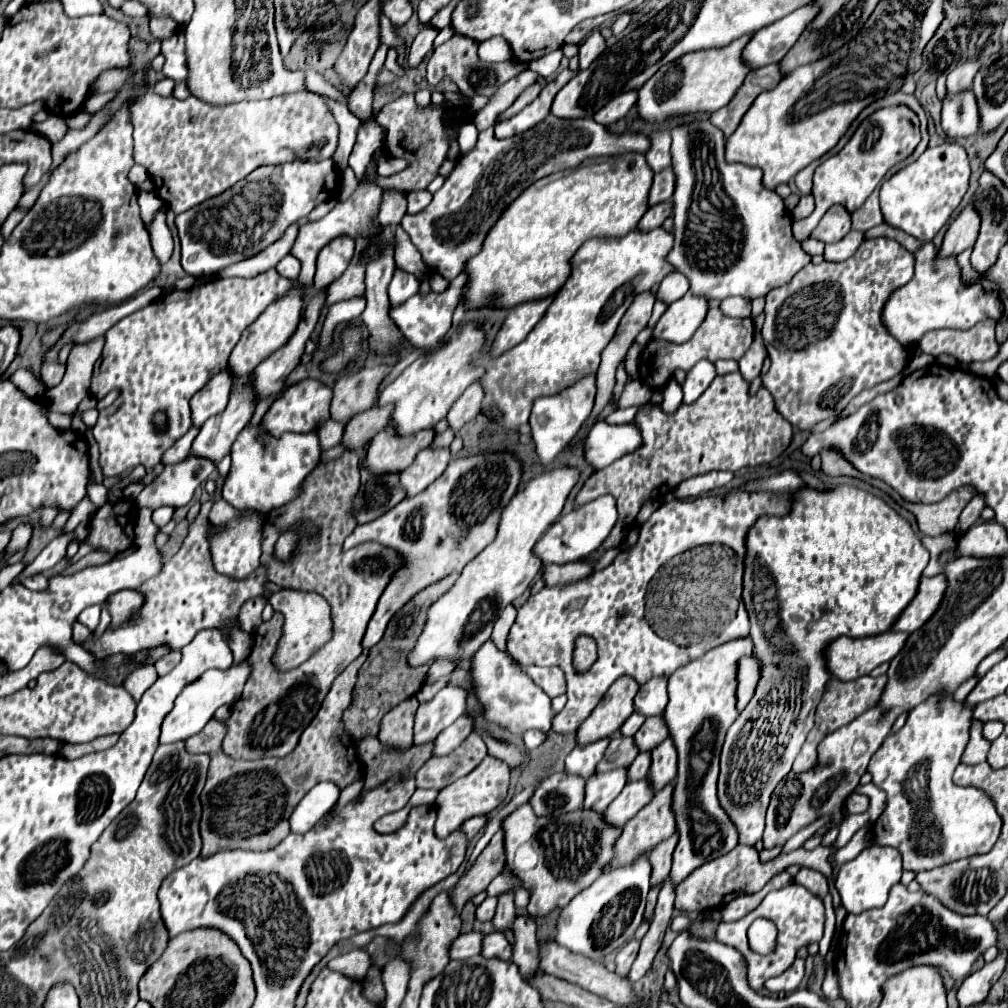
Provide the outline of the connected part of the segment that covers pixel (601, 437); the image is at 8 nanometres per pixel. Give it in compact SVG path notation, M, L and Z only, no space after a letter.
M598 420L586 440L586 462L592 468L604 468L618 458L636 452L640 448L642 436L634 422L628 424L608 424L604 420Z

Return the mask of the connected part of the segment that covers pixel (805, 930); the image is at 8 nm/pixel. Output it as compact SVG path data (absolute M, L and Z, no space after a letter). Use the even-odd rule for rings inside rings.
M788 884L782 890L776 890L776 892L766 894L766 898L762 900L762 904L756 910L752 910L750 914L746 914L742 920L736 920L736 922L720 922L718 928L716 928L716 936L714 938L718 942L722 942L722 944L728 944L728 946L736 948L744 956L744 962L748 966L748 986L752 990L760 992L764 988L764 982L768 978L780 976L782 972L786 972L792 966L792 962L796 960L796 952L802 946L810 946L814 942L820 942L822 932L824 932L824 920L826 920L826 916L824 916L824 904L822 904L822 900L818 896L814 896L812 892L808 892L808 888L804 888L804 886ZM756 918L772 920L779 930L776 948L766 956L752 952L752 948L748 946L746 930L750 928L750 924Z

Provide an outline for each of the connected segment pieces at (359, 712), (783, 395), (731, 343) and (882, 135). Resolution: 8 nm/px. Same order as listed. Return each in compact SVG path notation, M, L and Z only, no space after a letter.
M456 574L446 576L434 584L430 584L428 588L420 590L412 600L408 600L390 620L384 638L380 640L380 644L376 644L370 654L368 660L364 662L364 666L358 672L358 682L354 688L354 698L352 698L352 706L344 712L344 726L346 732L354 738L360 740L360 736L376 736L380 730L380 720L382 716L392 710L396 704L408 700L410 696L414 696L420 686L424 684L424 678L428 674L428 668L432 662L426 662L418 668L412 668L408 664L408 654L414 650L418 636L422 634L422 628L426 624L426 614L428 608L432 606L432 602L436 598L440 598L444 592L448 592L452 588L452 584L456 582Z
M874 238L874 240L864 240L864 242L860 244L860 248L856 250L856 254L850 256L848 260L844 260L844 262L836 262L836 264L834 264L834 262L822 262L822 264L818 264L818 266L814 266L814 264L804 266L788 284L784 284L784 286L772 290L772 292L766 296L766 308L764 308L764 312L766 312L766 322L764 322L764 328L762 328L762 336L764 336L764 344L766 344L766 348L768 348L772 366L770 366L768 374L762 376L762 384L764 384L764 388L768 388L768 392L774 396L776 410L780 412L780 416L782 416L784 420L788 420L788 422L790 422L794 428L798 428L798 430L810 430L814 424L818 424L818 422L822 422L822 420L826 420L826 418L838 414L842 408L846 408L846 406L850 404L850 400L852 400L856 394L860 394L862 390L872 388L872 386L876 386L876 384L880 384L880 382L884 382L884 380L890 380L890 378L894 378L896 374L900 374L900 372L904 370L904 366L906 366L908 360L910 360L910 348L902 346L902 344L886 330L886 326L882 324L882 310L884 310L884 304L886 304L886 300L890 298L890 294L892 294L894 290L902 288L904 284L908 284L910 278L912 278L912 274L914 274L914 256L912 256L912 252L908 252L908 250L906 250L904 246L900 246L896 240L890 240L890 238Z
M710 308L704 324L696 330L696 334L688 342L674 344L674 342L668 342L668 340L656 340L656 338L652 338L646 344L646 348L640 354L640 366L638 366L640 380L650 390L654 390L654 392L662 390L676 370L688 372L702 358L706 358L710 362L716 362L718 358L740 360L740 356L744 356L744 352L750 348L752 338L754 338L754 324L752 324L752 320L730 318L730 316L722 314L720 308Z
M894 106L894 108L882 108L874 112L870 118L866 118L860 128L854 132L850 142L832 158L822 162L814 172L814 188L812 194L816 198L814 212L804 220L794 220L792 232L796 240L804 240L810 236L810 232L818 226L822 216L836 204L846 206L848 212L860 208L866 198L874 192L874 188L880 184L884 174L898 162L906 160L914 148L920 142L920 122L918 116L908 106Z

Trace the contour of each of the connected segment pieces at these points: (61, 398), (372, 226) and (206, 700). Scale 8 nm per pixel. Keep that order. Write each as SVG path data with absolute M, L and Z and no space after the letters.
M98 336L90 342L74 344L68 356L68 368L62 382L44 394L50 410L60 414L76 412L82 398L88 396L92 368L102 354L102 346L104 346L104 336Z
M372 160L368 166L366 166L366 172L364 176L358 180L358 186L356 190L352 192L352 196L340 204L336 204L332 208L332 212L328 212L324 218L320 220L314 220L314 222L308 222L300 228L298 236L296 236L296 244L292 246L290 254L294 258L300 260L302 264L302 270L300 270L300 278L298 278L298 284L308 284L312 286L312 278L314 278L314 264L316 264L316 258L318 258L318 252L330 242L334 240L336 236L340 234L350 234L352 238L356 238L356 234L366 234L370 236L370 246L368 250L364 252L364 258L366 262L372 260L372 240L376 236L376 228L378 228L378 222L376 222L376 210L380 208L380 196L382 196L382 188L378 186L376 182L376 162Z
M244 660L240 664L232 664L228 670L208 670L198 680L188 684L180 692L180 696L176 698L176 704L174 704L172 712L166 716L166 720L162 724L160 744L186 740L186 738L198 734L222 704L232 704L232 702L236 702L240 698L242 688L244 688L250 672L252 672L252 666Z

